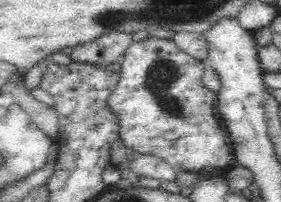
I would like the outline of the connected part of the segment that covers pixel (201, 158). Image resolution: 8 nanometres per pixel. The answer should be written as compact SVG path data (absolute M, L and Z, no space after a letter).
M151 33L139 40L129 39L119 59L119 80L107 96L106 103L115 117L120 139L127 148L139 155L154 156L177 172L225 170L239 164L233 146L225 144L228 138L225 138L216 110L218 91L207 89L202 84L208 65L206 60L179 48L171 39L159 38Z

